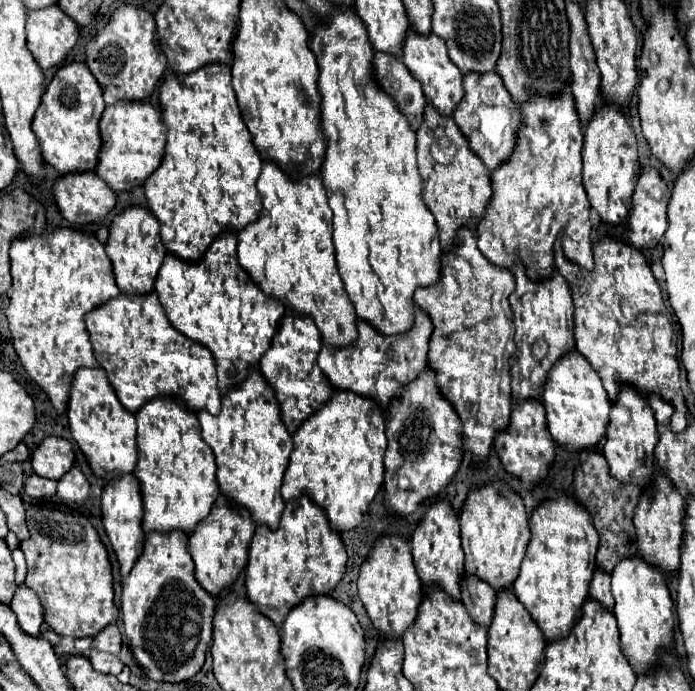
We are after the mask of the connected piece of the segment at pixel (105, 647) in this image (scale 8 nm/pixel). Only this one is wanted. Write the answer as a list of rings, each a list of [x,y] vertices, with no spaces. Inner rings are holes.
[[[107,625],[103,631],[99,631],[95,637],[93,637],[93,643],[91,643],[93,649],[97,651],[107,651],[107,653],[113,653],[117,655],[121,651],[121,633],[117,629],[117,625]]]

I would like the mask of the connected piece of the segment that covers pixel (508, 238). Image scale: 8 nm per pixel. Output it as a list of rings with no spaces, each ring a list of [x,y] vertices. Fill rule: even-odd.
[[[567,85],[567,91],[559,95],[559,99],[531,99],[527,107],[521,107],[523,111],[523,127],[519,129],[519,143],[515,153],[503,167],[491,173],[491,187],[493,197],[489,201],[489,207],[485,211],[485,217],[477,225],[477,241],[479,251],[497,267],[511,269],[515,265],[515,257],[523,261],[527,267],[527,277],[539,281],[547,279],[555,273],[553,265],[553,243],[557,241],[557,235],[571,225],[571,235],[561,237],[563,253],[567,261],[593,271],[593,243],[591,243],[591,205],[587,203],[585,189],[581,185],[581,143],[583,143],[583,129],[577,119],[575,103],[571,97],[571,89]]]

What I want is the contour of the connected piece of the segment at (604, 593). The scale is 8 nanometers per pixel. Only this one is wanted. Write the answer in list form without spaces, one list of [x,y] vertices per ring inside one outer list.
[[[595,571],[595,577],[591,581],[589,597],[597,601],[607,611],[613,611],[613,595],[611,595],[611,577],[605,571]]]

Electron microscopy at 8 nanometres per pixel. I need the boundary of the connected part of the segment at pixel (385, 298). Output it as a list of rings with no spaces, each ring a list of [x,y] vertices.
[[[335,15],[331,27],[319,25],[311,39],[311,49],[321,71],[321,115],[323,131],[327,135],[327,155],[321,179],[329,207],[333,209],[333,245],[339,275],[359,319],[367,321],[383,335],[407,333],[415,319],[413,293],[417,287],[429,287],[439,281],[443,255],[435,219],[423,203],[423,181],[415,161],[415,133],[407,119],[399,115],[395,101],[377,87],[371,75],[371,59],[375,51],[367,39],[367,29],[357,15]]]

